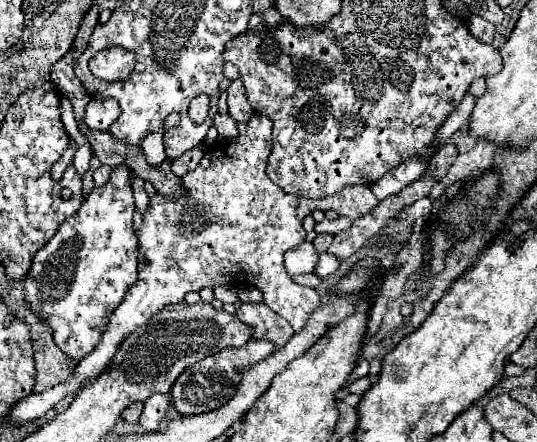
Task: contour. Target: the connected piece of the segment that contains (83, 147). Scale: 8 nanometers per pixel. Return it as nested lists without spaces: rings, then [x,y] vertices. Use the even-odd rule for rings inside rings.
[[[76,131],[72,139],[74,139],[76,145],[78,145],[78,151],[76,151],[76,155],[74,155],[74,167],[76,167],[78,175],[82,177],[82,175],[88,171],[88,161],[90,161],[90,157],[92,157],[92,149],[90,149],[88,139],[84,139],[84,135],[82,135],[80,131]]]

